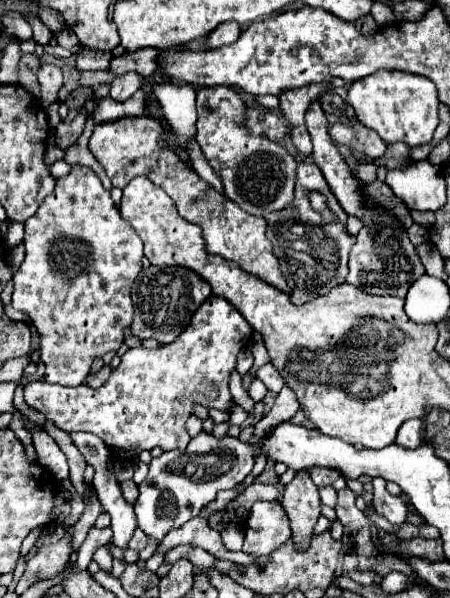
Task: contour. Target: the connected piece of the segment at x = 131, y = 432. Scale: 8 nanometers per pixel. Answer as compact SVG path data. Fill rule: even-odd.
M210 295L194 313L190 325L186 331L172 343L162 345L154 351L150 349L128 349L122 355L122 363L118 369L112 371L108 381L92 389L88 385L78 387L62 387L52 385L46 381L32 381L24 387L25 403L36 411L44 413L48 419L52 419L62 431L90 431L98 435L110 449L114 449L114 457L118 461L134 461L142 449L180 449L184 451L190 435L186 431L186 419L192 415L192 405L202 403L204 407L216 407L222 411L230 411L230 391L228 391L228 379L232 369L236 367L236 357L240 349L248 343L252 335L250 323L230 305L224 297Z

